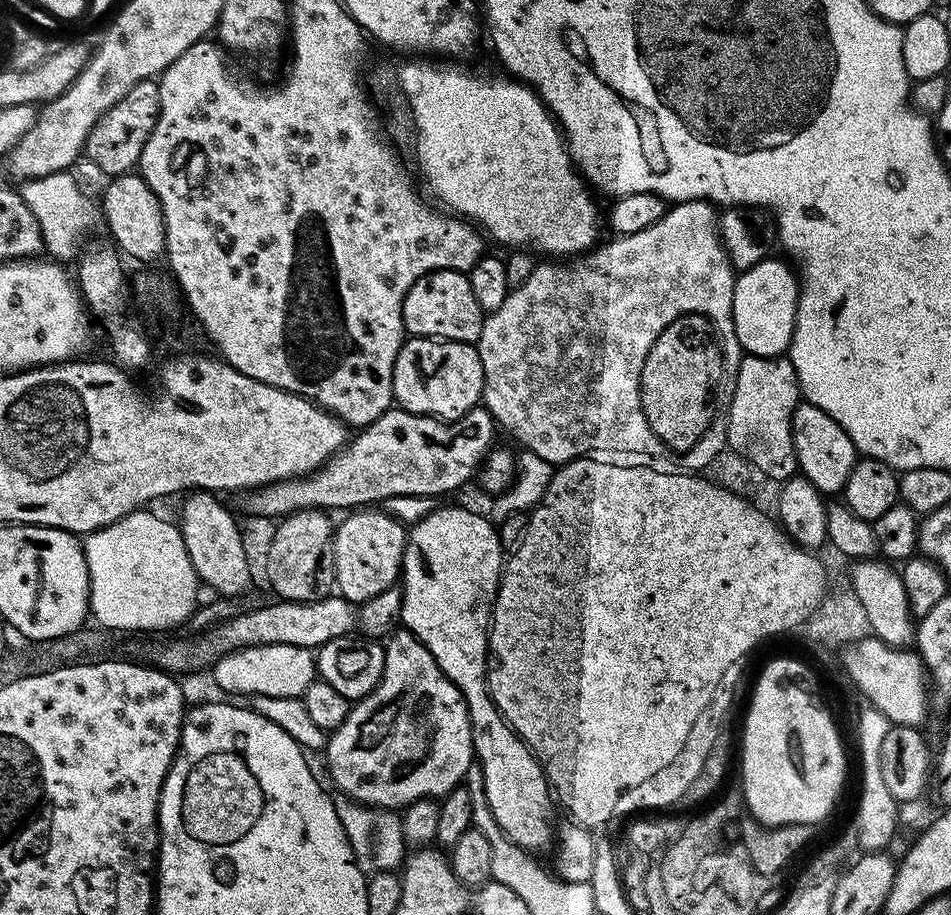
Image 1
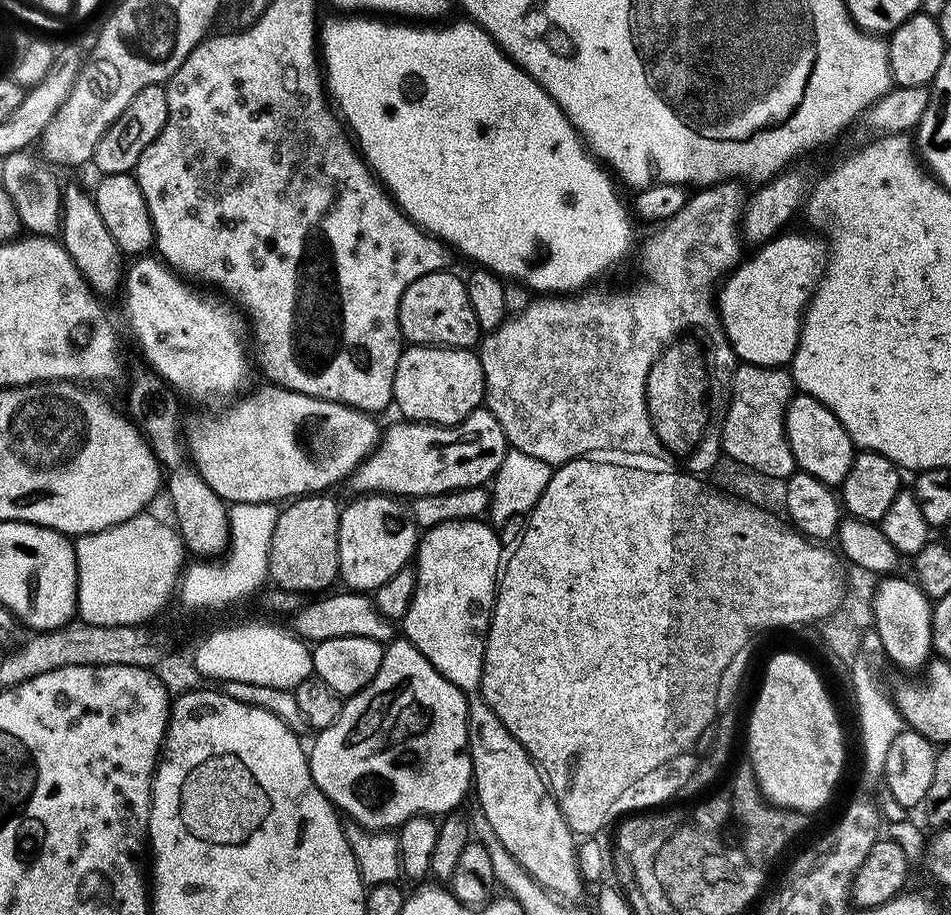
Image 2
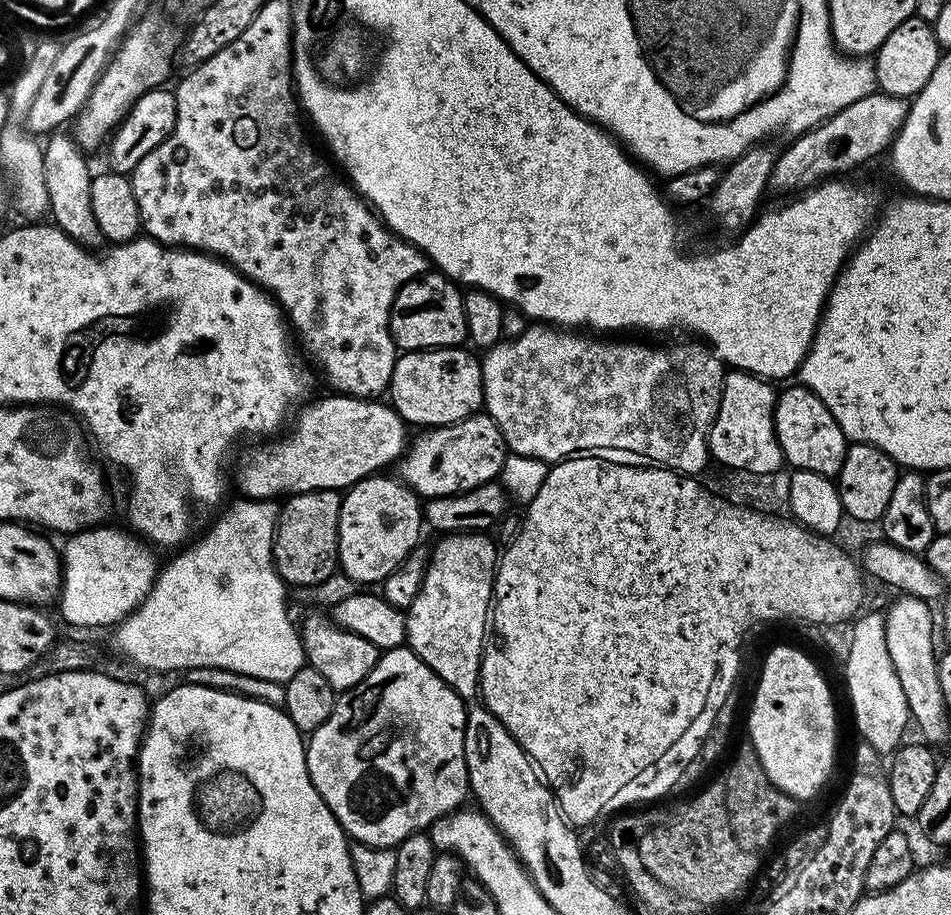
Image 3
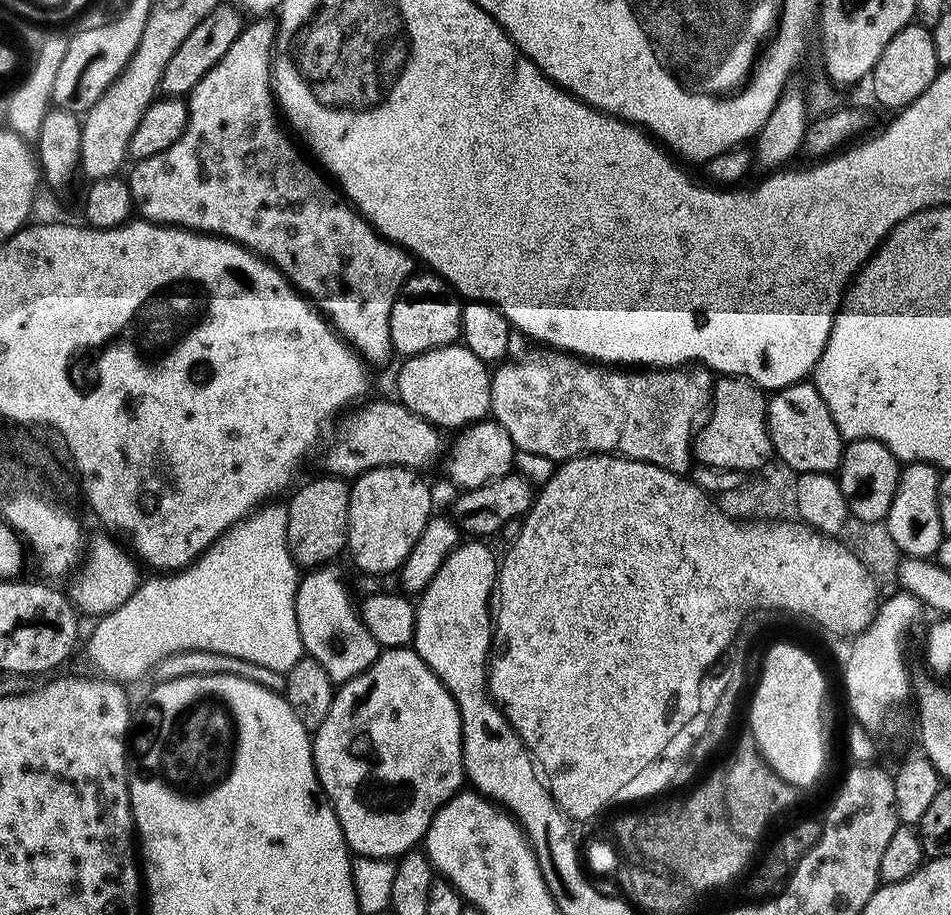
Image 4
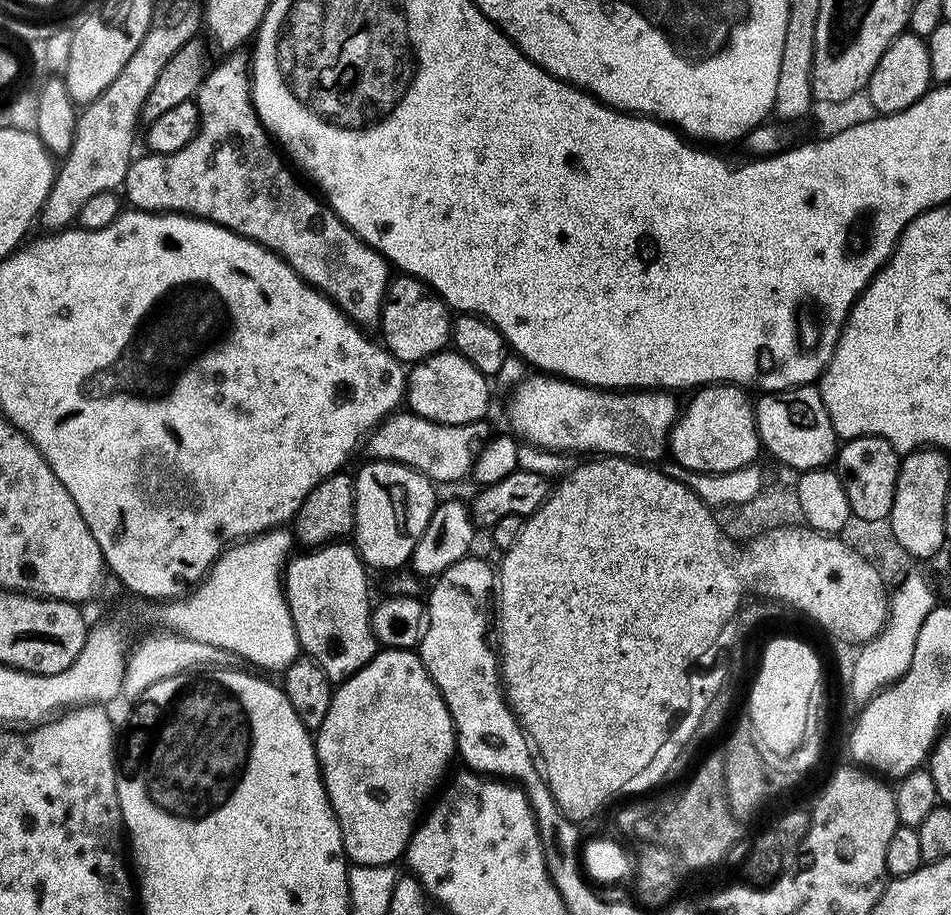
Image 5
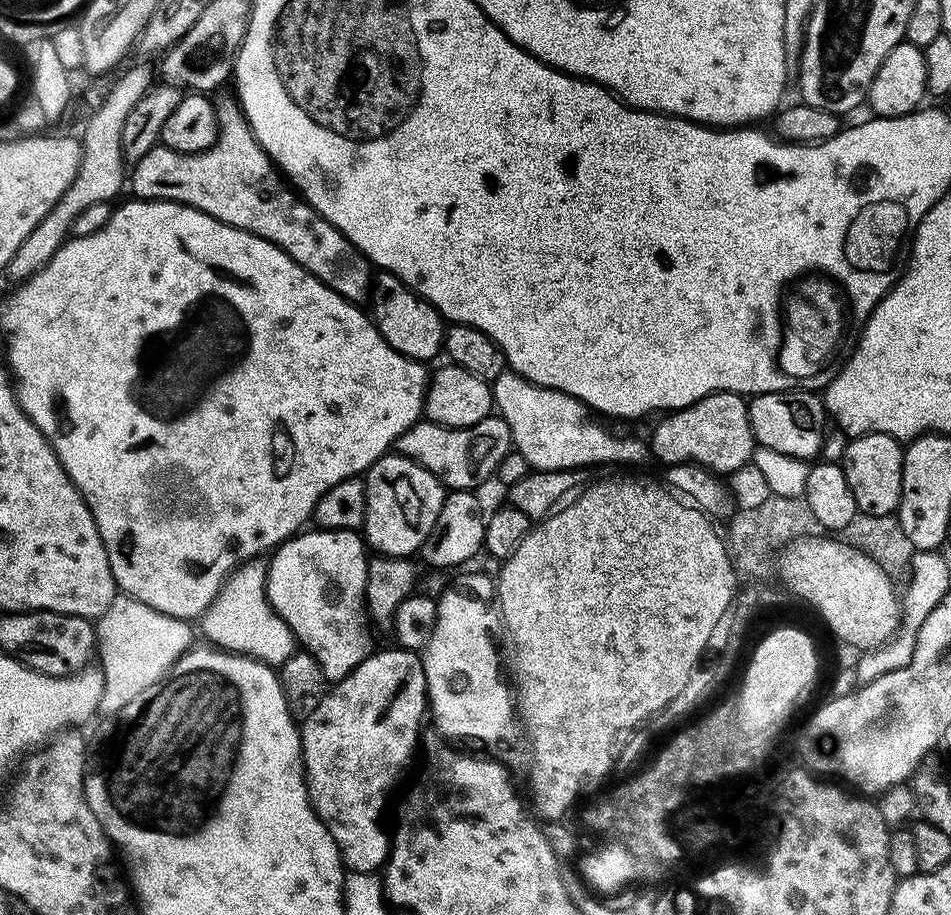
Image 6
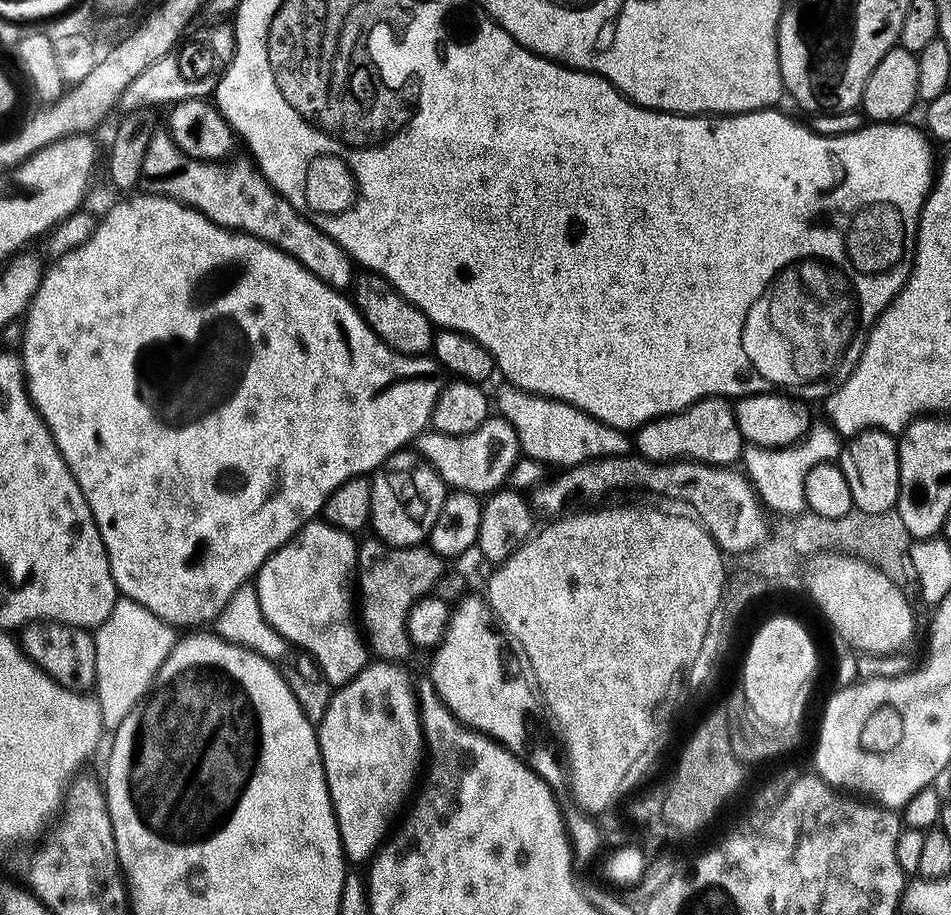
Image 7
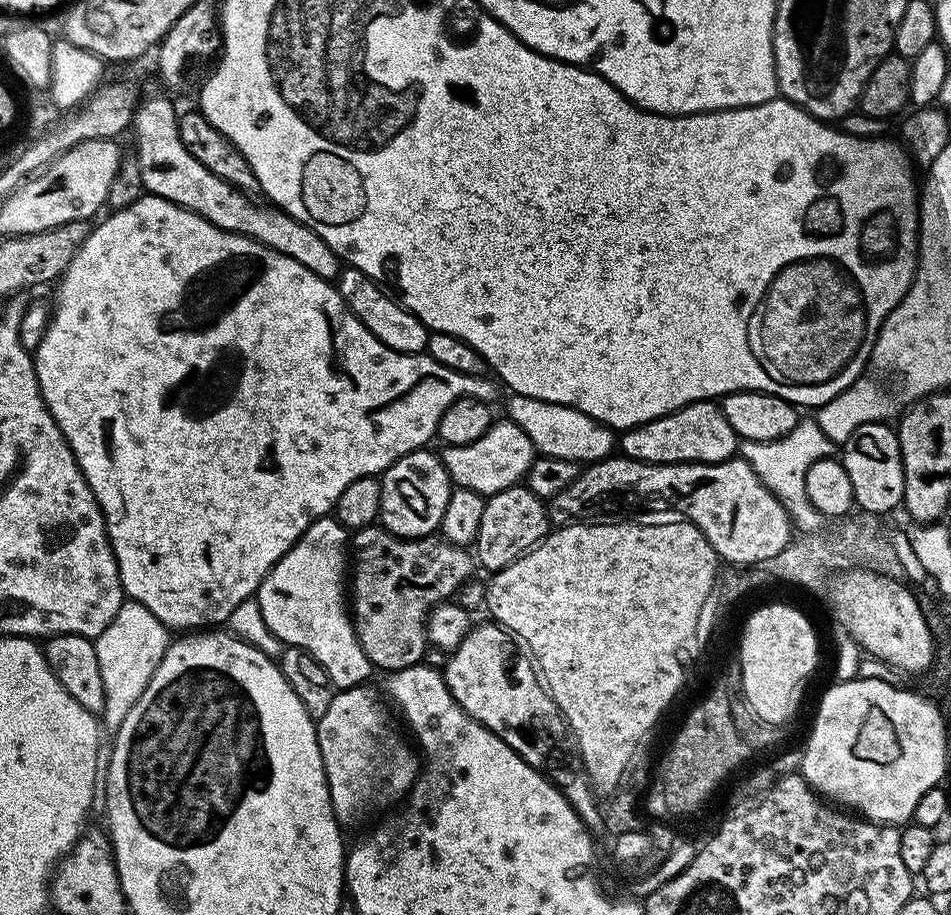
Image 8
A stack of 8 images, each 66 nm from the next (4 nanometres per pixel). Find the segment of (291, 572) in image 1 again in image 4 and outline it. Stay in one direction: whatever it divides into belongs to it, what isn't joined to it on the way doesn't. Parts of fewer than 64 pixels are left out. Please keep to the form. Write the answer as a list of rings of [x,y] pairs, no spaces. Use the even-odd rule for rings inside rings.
[[[322,474],[318,480],[312,480],[309,484],[302,485],[300,489],[297,487],[287,497],[289,500],[286,500],[288,510],[286,542],[288,543],[288,553],[297,569],[315,570],[331,565],[332,559],[339,552],[345,551],[348,543],[349,487],[347,479]]]

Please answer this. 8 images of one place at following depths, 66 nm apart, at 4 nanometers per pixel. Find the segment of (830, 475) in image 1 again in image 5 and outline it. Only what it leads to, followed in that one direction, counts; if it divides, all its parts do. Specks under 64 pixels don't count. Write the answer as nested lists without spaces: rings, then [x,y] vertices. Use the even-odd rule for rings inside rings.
[[[805,386],[803,388],[786,388],[782,392],[765,392],[759,397],[761,400],[757,399],[755,401],[754,407],[756,410],[756,429],[760,435],[760,442],[765,453],[769,452],[770,455],[776,459],[776,462],[779,462],[781,465],[787,466],[789,464],[789,469],[792,470],[807,470],[810,468],[822,468],[833,463],[834,457],[838,451],[838,437],[834,426],[830,422],[830,414],[826,410],[826,406],[822,402],[820,397],[820,389],[816,386]]]

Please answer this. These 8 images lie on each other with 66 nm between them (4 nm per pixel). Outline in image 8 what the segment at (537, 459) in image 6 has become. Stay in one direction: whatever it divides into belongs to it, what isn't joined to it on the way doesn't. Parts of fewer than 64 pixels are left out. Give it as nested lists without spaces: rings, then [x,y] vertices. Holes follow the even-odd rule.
[[[511,395],[507,417],[525,430],[539,455],[568,459],[579,464],[604,460],[616,446],[616,434],[606,424],[598,422],[574,407],[542,402],[529,396]]]

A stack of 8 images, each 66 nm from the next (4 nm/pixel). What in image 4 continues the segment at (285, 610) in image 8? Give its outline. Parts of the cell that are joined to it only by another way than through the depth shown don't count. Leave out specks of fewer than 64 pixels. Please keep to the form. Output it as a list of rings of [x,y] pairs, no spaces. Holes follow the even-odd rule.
[[[325,566],[305,571],[299,577],[296,586],[296,617],[305,653],[317,660],[322,670],[330,674],[332,681],[342,685],[367,670],[379,658],[382,649],[365,627],[357,605],[352,605],[344,589],[343,578],[334,569]]]

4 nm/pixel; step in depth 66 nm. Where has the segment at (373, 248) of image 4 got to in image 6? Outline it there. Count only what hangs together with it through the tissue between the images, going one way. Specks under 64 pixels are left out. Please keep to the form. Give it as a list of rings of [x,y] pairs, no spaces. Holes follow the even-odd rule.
[[[228,96],[215,101],[220,127],[215,142],[206,151],[195,154],[171,152],[163,146],[150,149],[131,169],[131,195],[141,200],[169,200],[197,208],[218,222],[269,240],[342,298],[353,302],[360,302],[363,296],[365,299],[374,279],[367,258],[282,182],[281,173],[262,150],[239,103]]]

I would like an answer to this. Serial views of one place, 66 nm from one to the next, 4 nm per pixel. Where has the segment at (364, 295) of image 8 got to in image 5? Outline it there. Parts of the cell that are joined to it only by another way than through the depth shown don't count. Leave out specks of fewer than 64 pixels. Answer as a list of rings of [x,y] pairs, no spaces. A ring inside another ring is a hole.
[[[400,274],[388,285],[378,331],[384,335],[382,344],[388,353],[401,364],[411,366],[449,347],[453,319],[448,305],[423,280]]]

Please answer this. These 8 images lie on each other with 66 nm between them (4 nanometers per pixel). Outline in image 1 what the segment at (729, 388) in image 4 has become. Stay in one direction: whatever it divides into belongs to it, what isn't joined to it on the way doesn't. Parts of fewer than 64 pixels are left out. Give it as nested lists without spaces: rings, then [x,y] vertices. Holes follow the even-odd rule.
[[[745,355],[731,388],[732,401],[728,404],[726,422],[727,447],[758,466],[758,470],[770,474],[770,478],[781,482],[792,479],[798,472],[792,441],[792,415],[802,403],[802,397],[798,374],[794,374],[794,366],[787,355]]]

